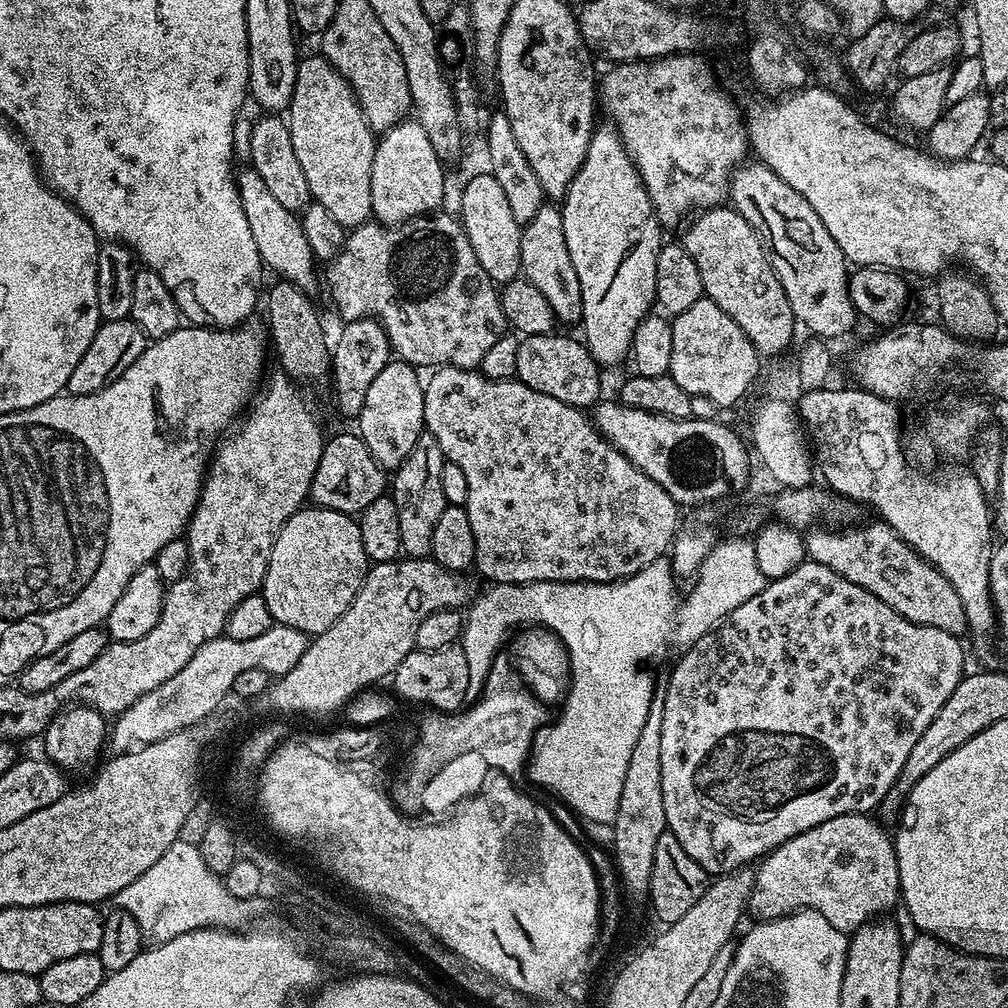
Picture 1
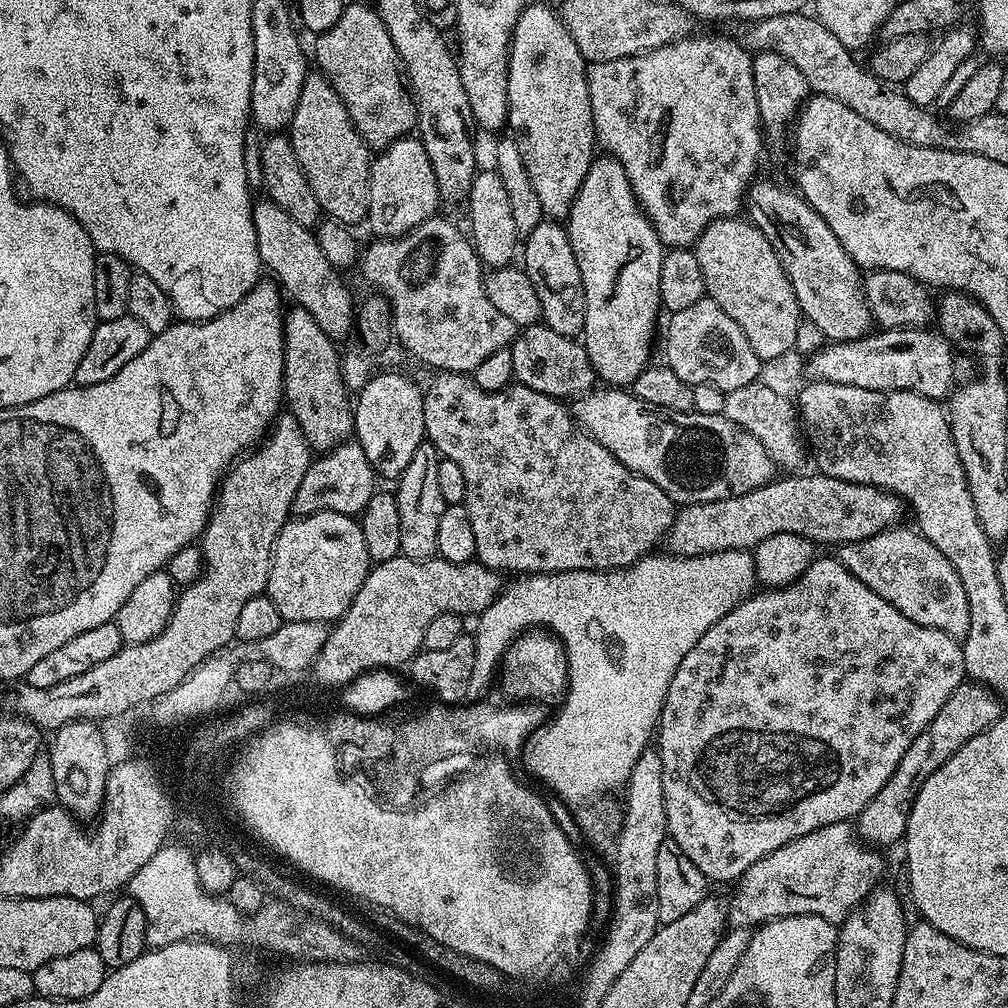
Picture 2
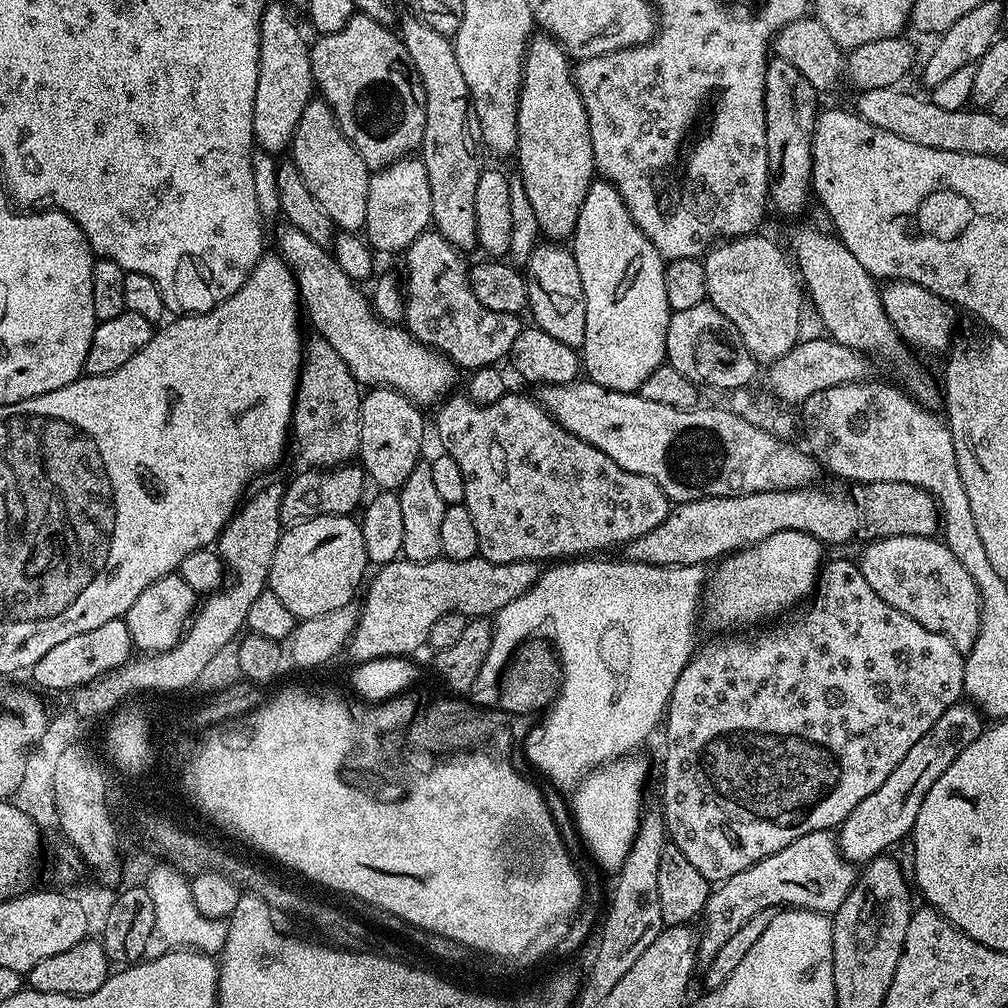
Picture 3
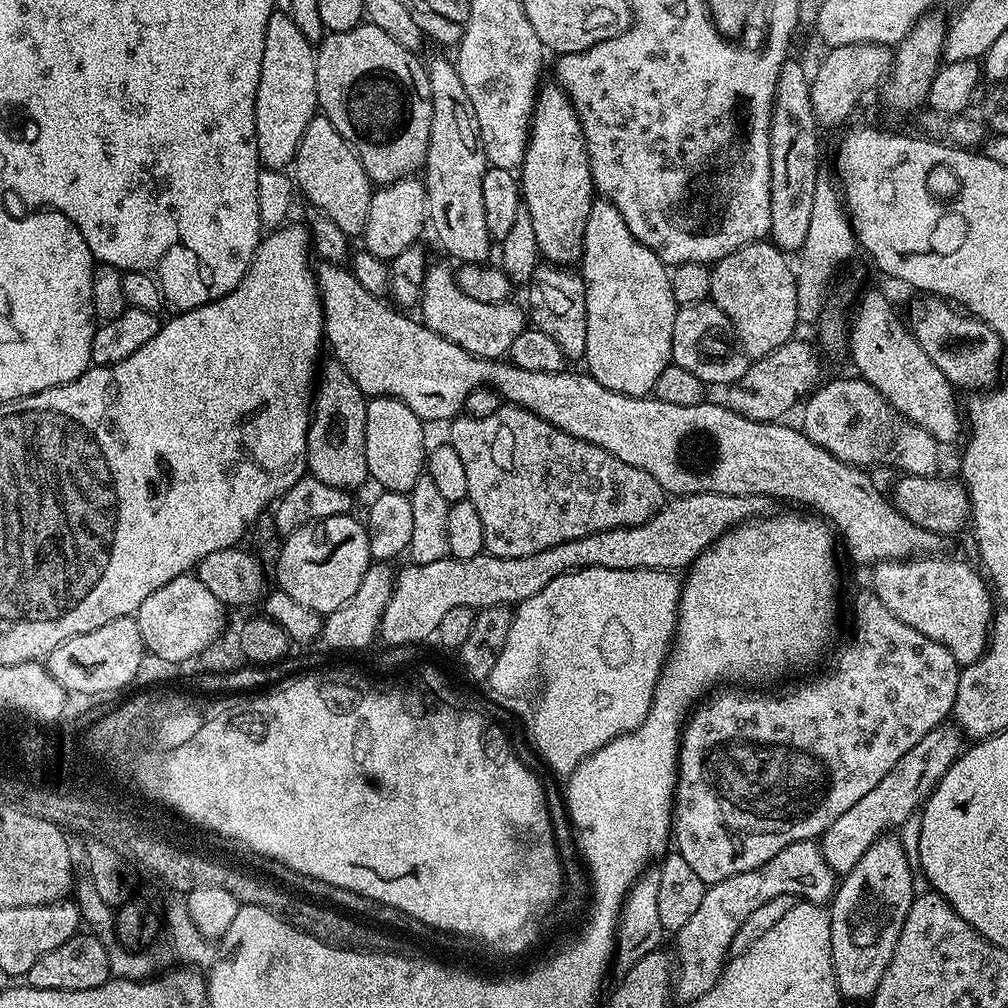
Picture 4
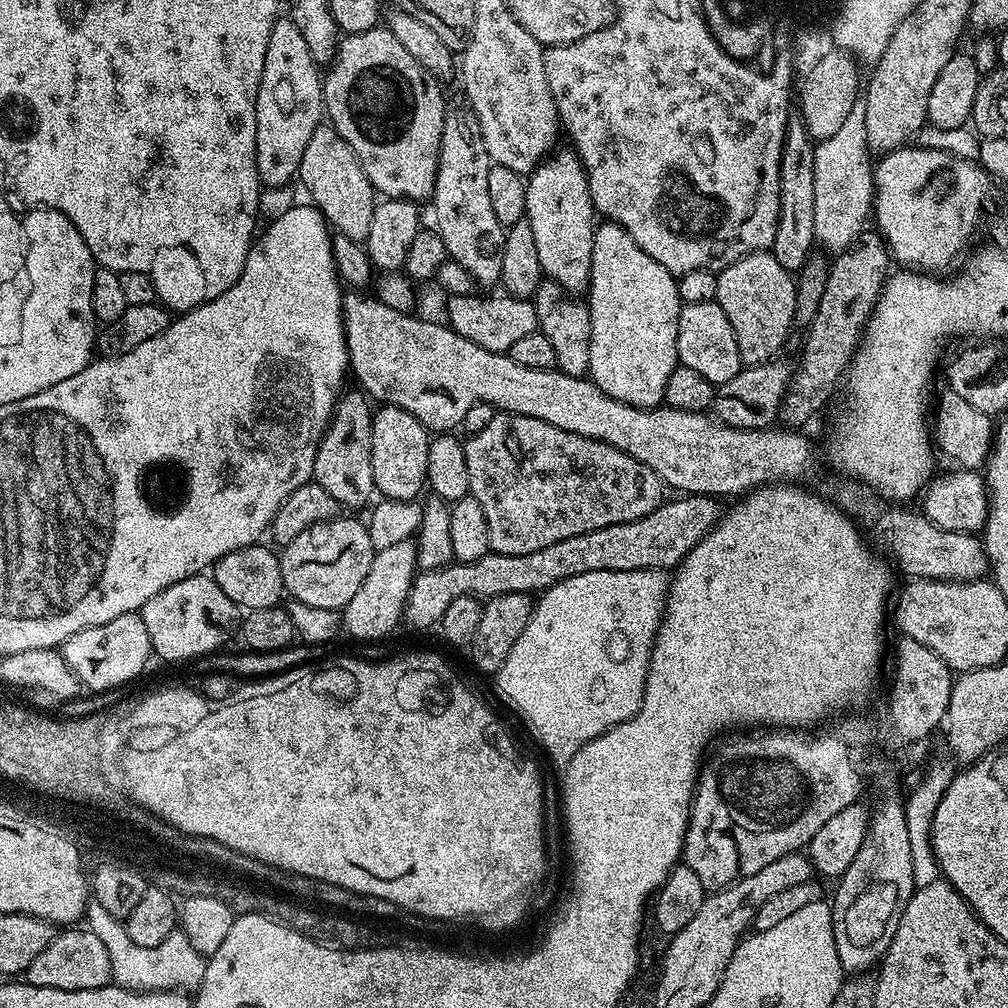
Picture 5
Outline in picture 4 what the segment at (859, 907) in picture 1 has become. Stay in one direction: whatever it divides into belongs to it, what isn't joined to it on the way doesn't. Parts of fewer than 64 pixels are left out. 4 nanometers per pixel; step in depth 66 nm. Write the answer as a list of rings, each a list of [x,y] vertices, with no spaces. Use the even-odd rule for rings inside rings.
[[[803,840],[786,846],[786,850],[778,850],[770,862],[762,862],[754,870],[746,870],[746,874],[734,874],[734,878],[726,878],[717,884],[709,884],[705,887],[704,897],[698,905],[698,910],[686,926],[682,926],[680,932],[675,933],[676,952],[674,951],[674,996],[681,1002],[702,998],[718,982],[720,975],[724,973],[724,965],[729,959],[728,947],[734,942],[734,934],[738,934],[738,926],[746,922],[748,915],[770,902],[770,898],[779,896],[795,896],[801,901],[810,904],[827,905],[835,896],[838,887],[838,873],[822,858],[822,850],[816,840]]]

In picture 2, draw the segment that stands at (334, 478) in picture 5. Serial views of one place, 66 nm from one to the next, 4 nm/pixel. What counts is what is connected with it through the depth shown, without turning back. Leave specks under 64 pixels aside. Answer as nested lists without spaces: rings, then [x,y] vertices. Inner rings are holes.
[[[299,306],[289,307],[284,314],[284,400],[287,411],[298,422],[306,442],[317,453],[329,452],[345,443],[354,432],[354,400],[342,376],[341,349],[336,349],[337,341],[310,318],[310,314]]]

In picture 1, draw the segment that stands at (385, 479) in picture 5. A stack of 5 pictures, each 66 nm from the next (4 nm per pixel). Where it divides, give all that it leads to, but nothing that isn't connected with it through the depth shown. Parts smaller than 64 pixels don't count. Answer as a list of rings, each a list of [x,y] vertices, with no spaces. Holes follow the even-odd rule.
[[[399,358],[393,359],[370,382],[366,402],[358,417],[358,434],[366,442],[370,454],[385,470],[395,470],[414,450],[418,438],[425,435],[424,426],[424,384],[421,373],[411,364]]]

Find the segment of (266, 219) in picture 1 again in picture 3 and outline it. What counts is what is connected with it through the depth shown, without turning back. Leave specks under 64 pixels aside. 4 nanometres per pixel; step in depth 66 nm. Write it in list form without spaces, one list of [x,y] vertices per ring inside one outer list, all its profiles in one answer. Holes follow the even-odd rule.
[[[284,226],[276,244],[295,274],[307,323],[309,320],[316,327],[313,328],[315,335],[326,338],[326,342],[338,350],[357,384],[369,389],[393,388],[421,406],[439,405],[455,389],[452,387],[458,375],[456,365],[441,352],[414,338],[407,327],[378,319],[369,297],[360,293],[361,285],[343,272],[328,248],[318,246],[318,242],[306,238],[302,230],[291,226]]]

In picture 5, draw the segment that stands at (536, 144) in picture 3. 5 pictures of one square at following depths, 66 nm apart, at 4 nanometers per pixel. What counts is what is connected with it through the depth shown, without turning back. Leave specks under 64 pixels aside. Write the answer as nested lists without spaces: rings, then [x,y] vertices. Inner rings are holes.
[[[572,150],[560,151],[553,151],[541,160],[533,172],[527,173],[524,214],[534,234],[541,273],[547,279],[558,282],[558,286],[570,294],[584,294],[592,277],[592,251],[598,213],[590,198],[590,186],[584,167],[580,165],[580,157]]]

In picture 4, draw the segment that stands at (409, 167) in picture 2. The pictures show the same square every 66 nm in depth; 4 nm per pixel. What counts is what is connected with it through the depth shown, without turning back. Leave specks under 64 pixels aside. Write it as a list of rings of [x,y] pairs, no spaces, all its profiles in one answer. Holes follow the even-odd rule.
[[[419,179],[396,180],[392,184],[377,187],[370,198],[370,214],[366,218],[366,226],[362,237],[363,247],[378,259],[390,262],[402,254],[411,244],[421,239],[420,231],[425,231],[426,217],[428,214],[428,193],[425,192],[423,183]]]

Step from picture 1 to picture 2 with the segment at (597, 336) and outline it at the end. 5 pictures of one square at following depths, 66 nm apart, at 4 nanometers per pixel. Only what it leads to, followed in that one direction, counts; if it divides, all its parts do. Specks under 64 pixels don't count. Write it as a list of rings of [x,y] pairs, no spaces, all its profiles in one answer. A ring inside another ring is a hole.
[[[611,158],[593,159],[590,170],[574,198],[574,206],[566,221],[570,246],[578,258],[582,286],[586,298],[586,318],[582,343],[597,377],[608,386],[630,386],[644,368],[649,367],[652,335],[656,319],[662,316],[658,278],[662,274],[665,245],[661,244],[648,215],[640,208],[626,170]]]

